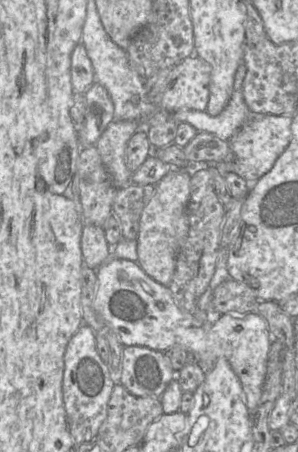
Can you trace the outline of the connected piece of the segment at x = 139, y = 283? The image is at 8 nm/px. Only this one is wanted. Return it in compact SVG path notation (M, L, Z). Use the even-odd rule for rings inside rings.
M110 258L96 273L95 309L124 346L145 346L161 352L182 347L191 353L205 374L213 370L218 358L224 357L240 380L248 410L257 407L267 378L268 353L273 341L262 316L256 312L223 314L211 324L198 327L194 325L193 315L179 308L169 288L153 280L137 262Z

